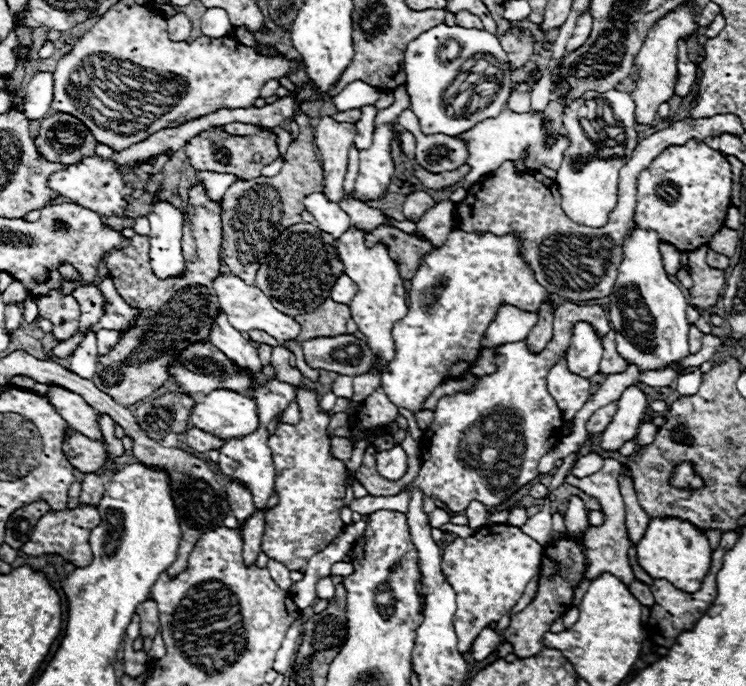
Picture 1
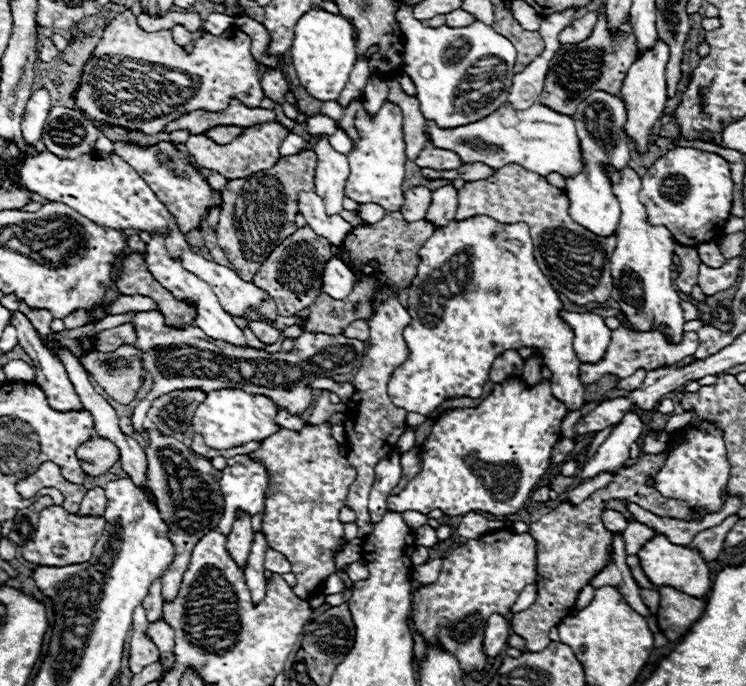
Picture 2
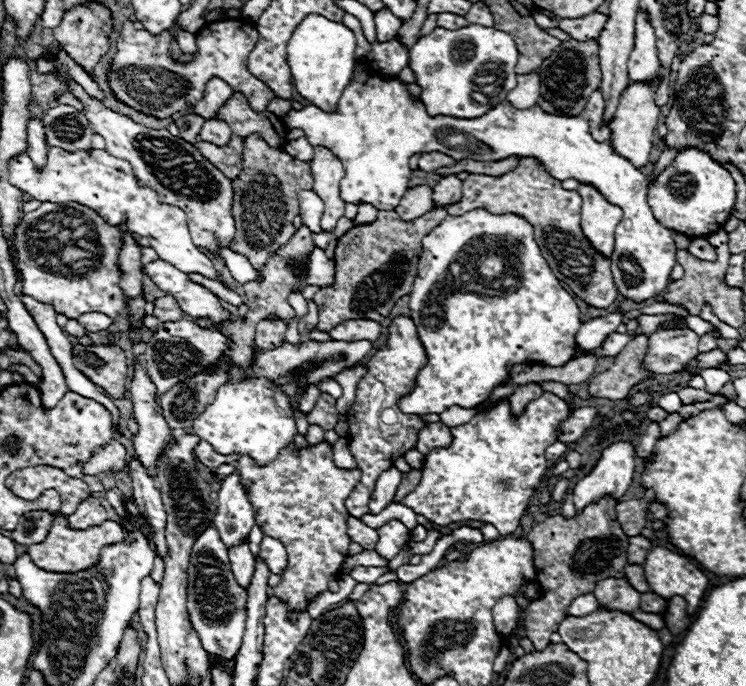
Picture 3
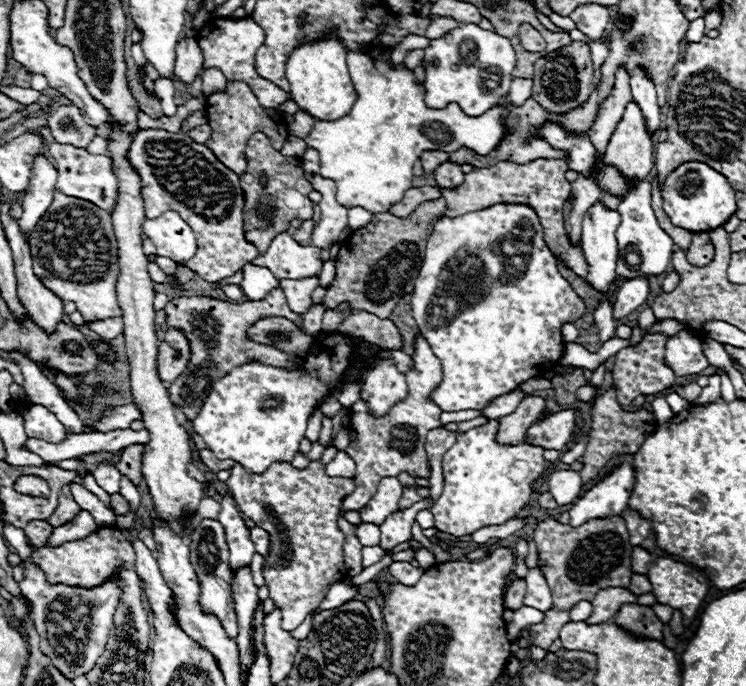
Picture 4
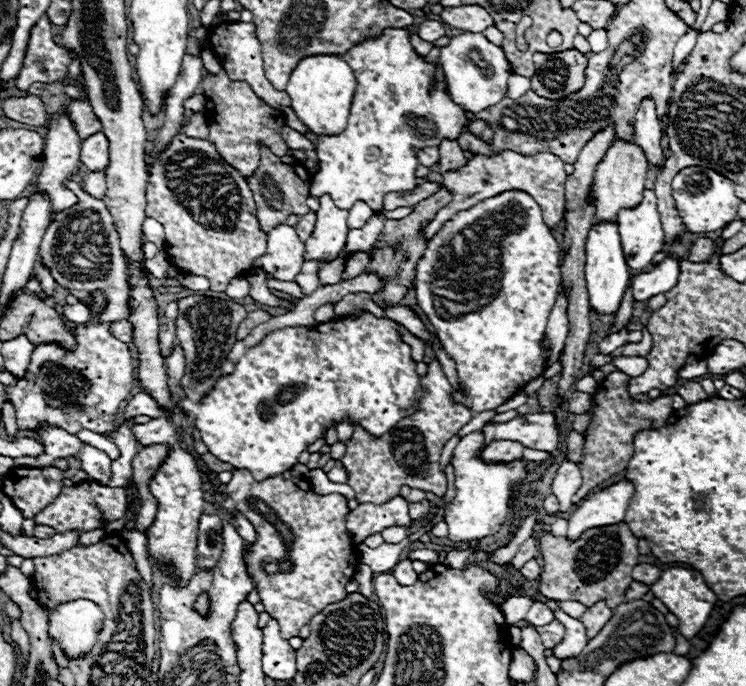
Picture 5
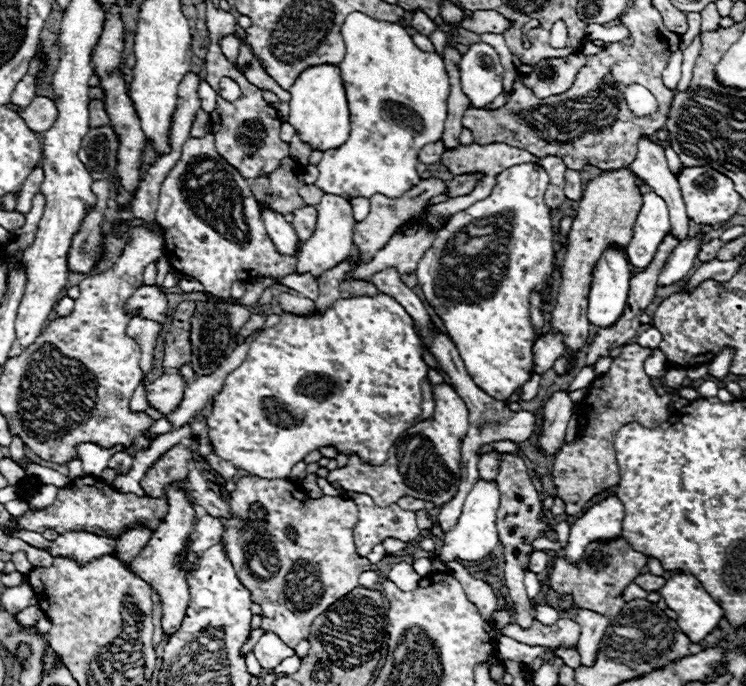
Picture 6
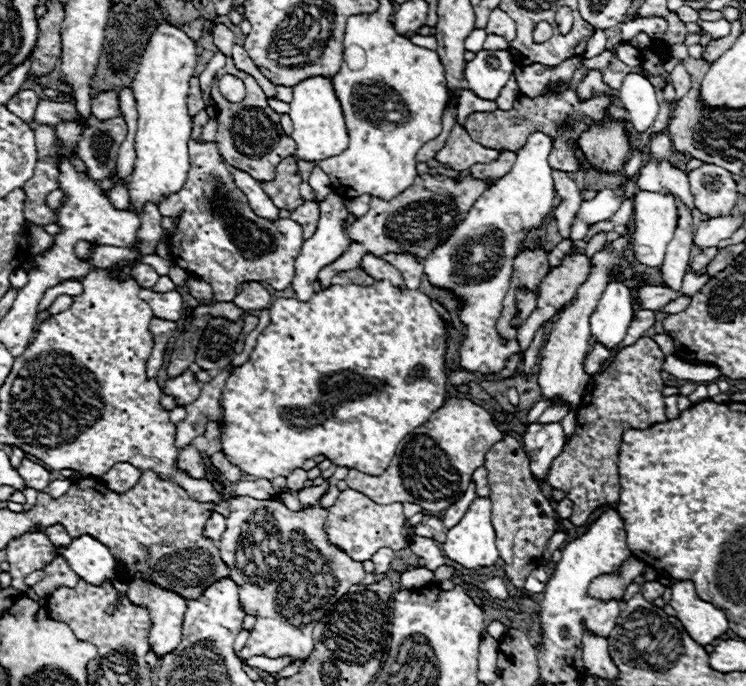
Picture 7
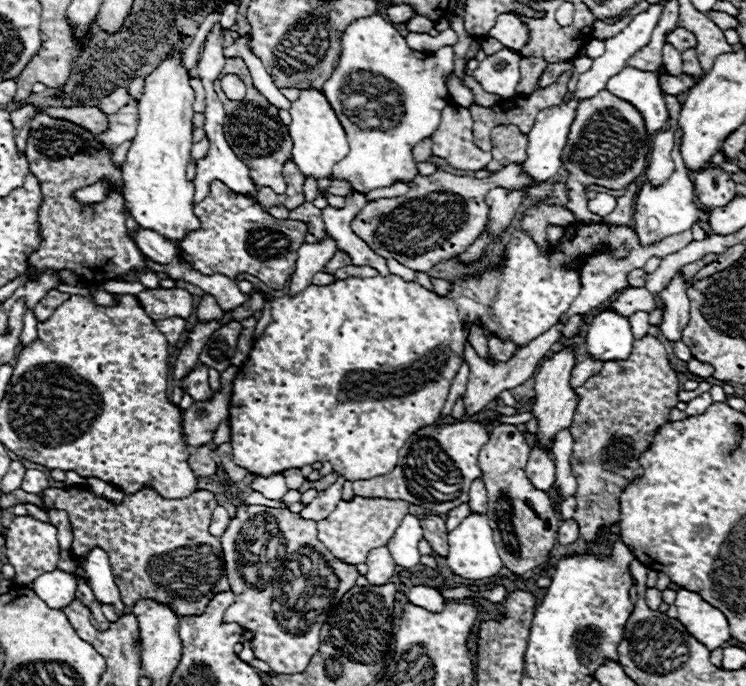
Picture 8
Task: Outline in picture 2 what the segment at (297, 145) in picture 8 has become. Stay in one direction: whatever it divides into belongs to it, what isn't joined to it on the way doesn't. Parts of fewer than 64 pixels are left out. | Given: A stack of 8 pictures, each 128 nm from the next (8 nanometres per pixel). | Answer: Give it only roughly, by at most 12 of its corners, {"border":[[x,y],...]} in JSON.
{"border":[[326,10],[294,30],[292,66],[316,100],[338,100],[356,62],[352,26]]}

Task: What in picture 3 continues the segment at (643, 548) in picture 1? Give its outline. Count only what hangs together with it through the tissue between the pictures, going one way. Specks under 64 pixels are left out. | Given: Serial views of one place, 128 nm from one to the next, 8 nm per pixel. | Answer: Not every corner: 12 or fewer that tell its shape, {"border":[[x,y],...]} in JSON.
{"border":[[664,546],[642,568],[654,594],[682,596],[696,612],[708,578],[688,558]]}

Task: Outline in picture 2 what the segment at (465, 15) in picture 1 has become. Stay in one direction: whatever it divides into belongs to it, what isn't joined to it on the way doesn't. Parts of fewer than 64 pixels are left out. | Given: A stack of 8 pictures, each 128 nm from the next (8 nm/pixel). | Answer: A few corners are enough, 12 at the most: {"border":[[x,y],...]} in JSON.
{"border":[[462,8],[446,14],[450,28],[472,24],[474,18]]}

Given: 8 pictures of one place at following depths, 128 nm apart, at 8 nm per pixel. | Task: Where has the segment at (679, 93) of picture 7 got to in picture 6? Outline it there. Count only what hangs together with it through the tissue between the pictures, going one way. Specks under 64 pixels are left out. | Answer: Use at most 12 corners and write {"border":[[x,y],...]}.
{"border":[[700,36],[683,51],[678,92],[688,90],[692,70],[700,55]]}

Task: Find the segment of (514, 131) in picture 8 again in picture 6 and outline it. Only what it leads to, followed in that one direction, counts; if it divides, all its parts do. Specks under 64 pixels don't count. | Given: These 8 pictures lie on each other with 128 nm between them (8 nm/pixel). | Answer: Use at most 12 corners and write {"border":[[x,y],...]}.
{"border":[[480,174],[454,176],[448,182],[450,198],[470,194]]}

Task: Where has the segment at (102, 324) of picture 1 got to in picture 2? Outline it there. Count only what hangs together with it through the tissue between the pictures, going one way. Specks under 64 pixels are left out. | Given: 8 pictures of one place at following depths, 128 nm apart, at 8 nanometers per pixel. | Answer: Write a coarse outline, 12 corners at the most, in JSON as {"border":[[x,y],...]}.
{"border":[[138,312],[156,396],[242,388],[302,416],[310,380],[352,372],[366,342],[306,332],[268,354]]}

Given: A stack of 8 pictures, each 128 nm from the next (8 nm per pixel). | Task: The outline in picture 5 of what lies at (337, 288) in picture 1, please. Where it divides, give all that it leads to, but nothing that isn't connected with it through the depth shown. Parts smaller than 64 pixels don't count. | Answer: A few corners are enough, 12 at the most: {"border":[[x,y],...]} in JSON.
{"border":[[288,224],[268,232],[258,268],[276,280],[294,280],[304,242]]}

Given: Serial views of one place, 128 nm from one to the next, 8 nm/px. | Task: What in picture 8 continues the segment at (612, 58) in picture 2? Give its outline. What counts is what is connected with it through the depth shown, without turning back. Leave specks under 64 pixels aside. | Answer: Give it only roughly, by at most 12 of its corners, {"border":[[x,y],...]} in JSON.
{"border":[[520,56],[518,94],[532,94],[544,60]]}

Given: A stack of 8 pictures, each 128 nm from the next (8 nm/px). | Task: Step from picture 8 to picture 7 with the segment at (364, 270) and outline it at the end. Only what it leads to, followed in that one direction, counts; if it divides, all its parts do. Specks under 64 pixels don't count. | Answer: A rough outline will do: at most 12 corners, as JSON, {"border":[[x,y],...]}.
{"border":[[362,268],[340,272],[332,284],[374,284]]}

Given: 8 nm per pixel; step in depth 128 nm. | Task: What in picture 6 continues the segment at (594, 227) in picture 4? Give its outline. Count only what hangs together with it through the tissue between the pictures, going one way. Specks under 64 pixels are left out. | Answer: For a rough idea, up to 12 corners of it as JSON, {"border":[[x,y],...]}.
{"border":[[608,248],[592,278],[590,324],[610,328],[624,314],[632,274]]}

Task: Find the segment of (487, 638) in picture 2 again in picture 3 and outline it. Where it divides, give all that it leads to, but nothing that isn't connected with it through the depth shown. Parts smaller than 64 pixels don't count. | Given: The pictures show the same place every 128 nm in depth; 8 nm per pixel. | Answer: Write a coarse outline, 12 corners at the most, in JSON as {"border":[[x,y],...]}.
{"border":[[504,596],[494,608],[494,624],[508,636],[520,606],[516,596]]}

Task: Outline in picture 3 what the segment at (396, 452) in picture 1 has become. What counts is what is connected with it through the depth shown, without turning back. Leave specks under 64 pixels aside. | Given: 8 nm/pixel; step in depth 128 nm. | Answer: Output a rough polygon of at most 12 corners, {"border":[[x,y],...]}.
{"border":[[390,468],[376,480],[370,514],[382,512],[394,502],[402,472]]}

